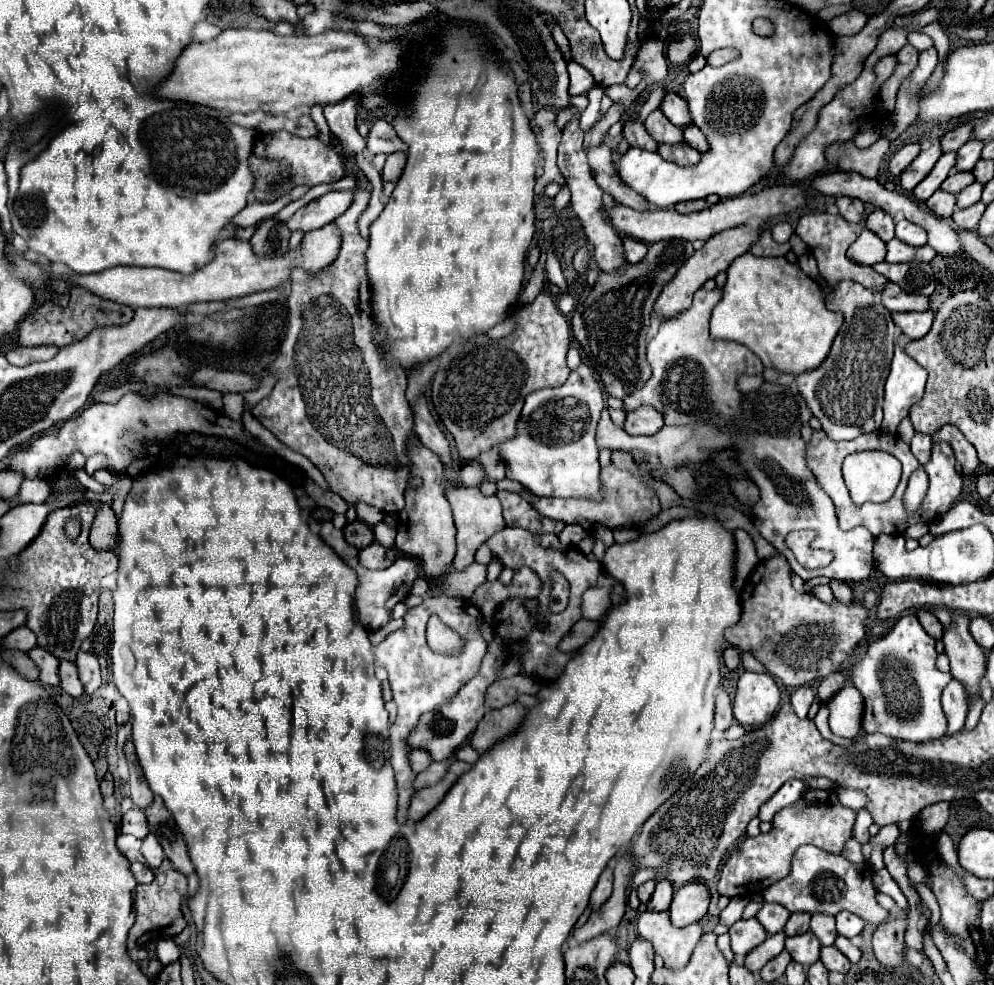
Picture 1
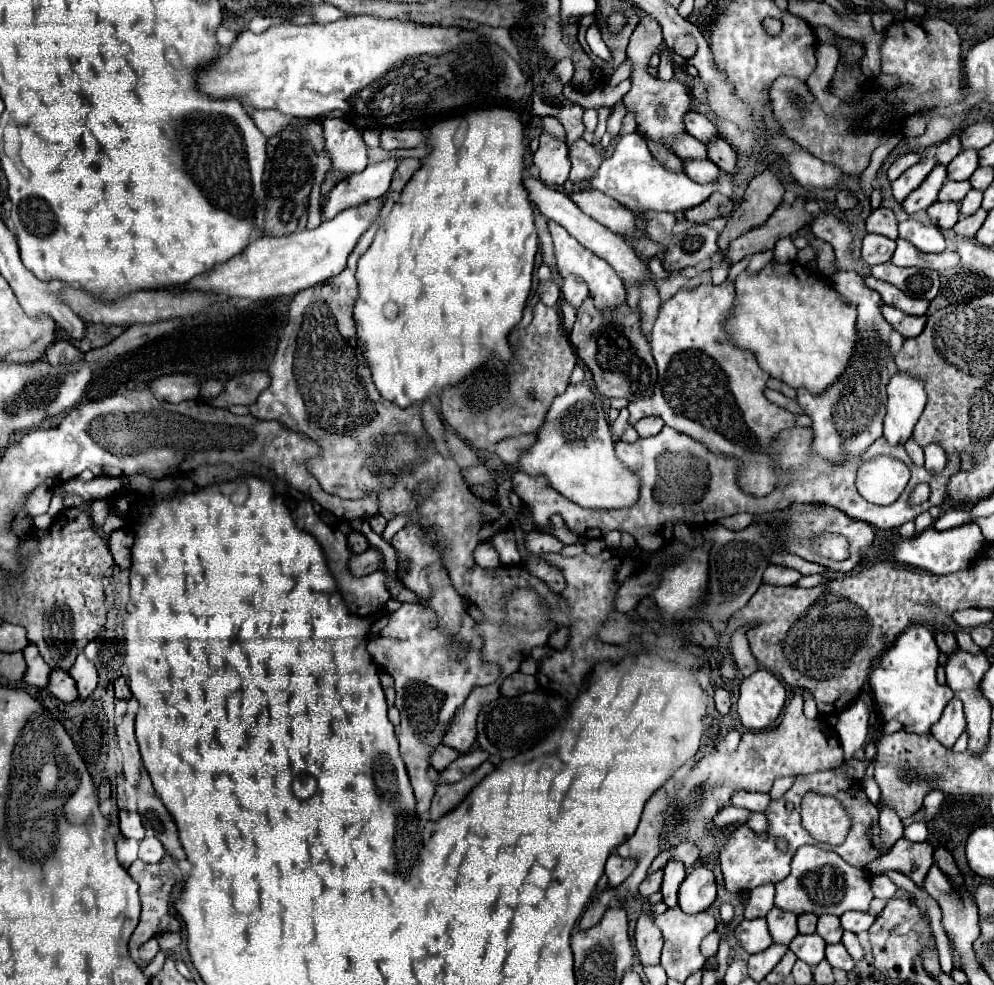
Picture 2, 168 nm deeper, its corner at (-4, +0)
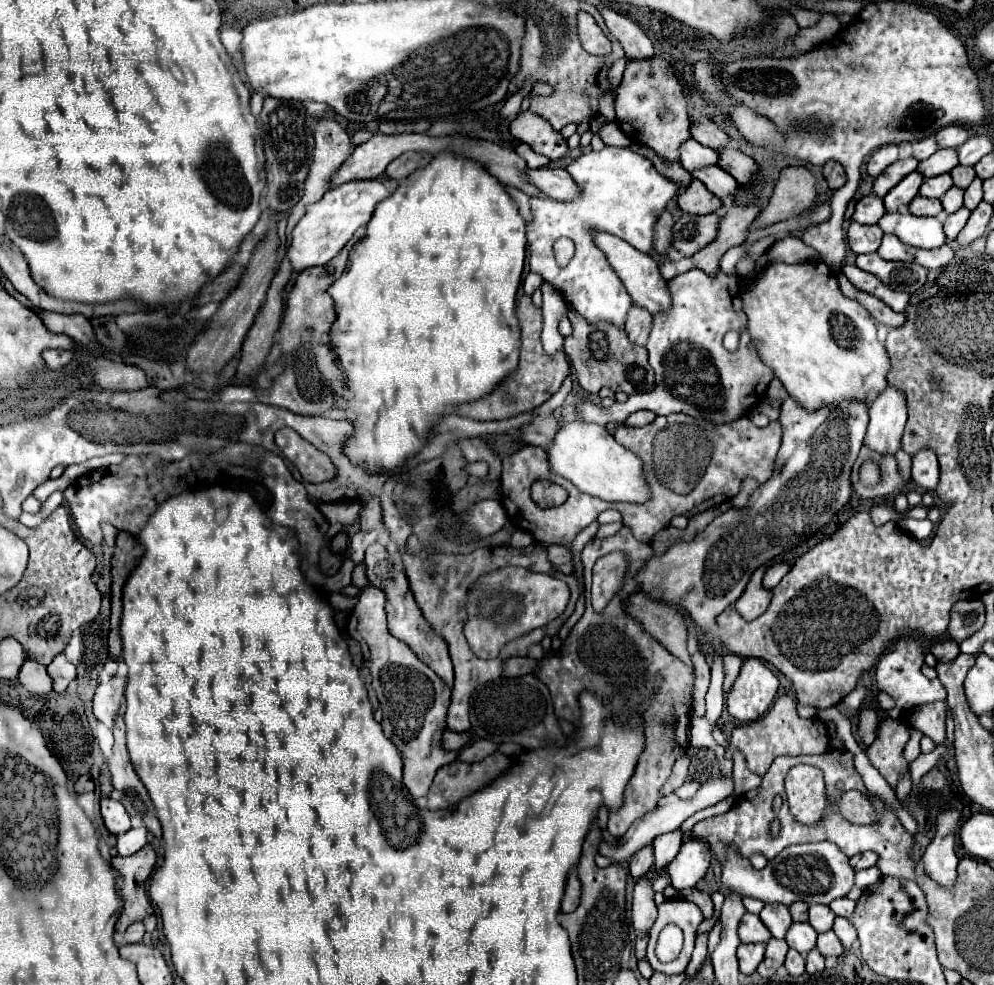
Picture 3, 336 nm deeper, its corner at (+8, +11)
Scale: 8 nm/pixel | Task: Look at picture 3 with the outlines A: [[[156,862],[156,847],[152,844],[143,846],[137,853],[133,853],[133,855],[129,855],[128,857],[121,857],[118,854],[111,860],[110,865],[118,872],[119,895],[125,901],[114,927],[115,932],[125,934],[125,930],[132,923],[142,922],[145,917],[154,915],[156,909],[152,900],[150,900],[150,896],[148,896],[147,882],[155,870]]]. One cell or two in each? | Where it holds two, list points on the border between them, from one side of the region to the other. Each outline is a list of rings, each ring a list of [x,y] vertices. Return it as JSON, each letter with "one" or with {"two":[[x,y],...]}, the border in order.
{"A":"one"}

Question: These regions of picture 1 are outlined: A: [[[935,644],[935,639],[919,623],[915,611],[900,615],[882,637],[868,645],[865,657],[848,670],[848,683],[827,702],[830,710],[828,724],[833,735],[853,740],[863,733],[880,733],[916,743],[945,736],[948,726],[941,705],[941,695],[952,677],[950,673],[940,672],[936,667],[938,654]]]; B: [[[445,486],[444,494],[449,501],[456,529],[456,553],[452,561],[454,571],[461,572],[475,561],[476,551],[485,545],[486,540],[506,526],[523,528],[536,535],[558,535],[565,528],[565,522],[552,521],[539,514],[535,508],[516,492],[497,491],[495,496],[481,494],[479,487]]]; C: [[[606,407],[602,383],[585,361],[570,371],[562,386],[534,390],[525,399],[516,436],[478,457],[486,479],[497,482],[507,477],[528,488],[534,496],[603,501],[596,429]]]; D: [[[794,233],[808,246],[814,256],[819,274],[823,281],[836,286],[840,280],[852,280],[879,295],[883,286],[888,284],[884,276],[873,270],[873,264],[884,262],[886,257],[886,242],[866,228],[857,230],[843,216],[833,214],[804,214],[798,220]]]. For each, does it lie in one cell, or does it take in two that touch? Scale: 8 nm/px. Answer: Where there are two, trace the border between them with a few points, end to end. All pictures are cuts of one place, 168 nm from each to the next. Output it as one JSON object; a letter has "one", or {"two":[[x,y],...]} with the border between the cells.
{"A":{"two":[[849,680],[863,698],[861,720],[861,730],[863,732]]},"B":{"two":[[496,494],[501,504],[501,515],[506,525]]},"C":{"two":[[498,446],[498,454],[505,467],[506,476]]},"D":{"two":[[858,232],[847,248],[846,255],[860,264],[871,266]]}}

